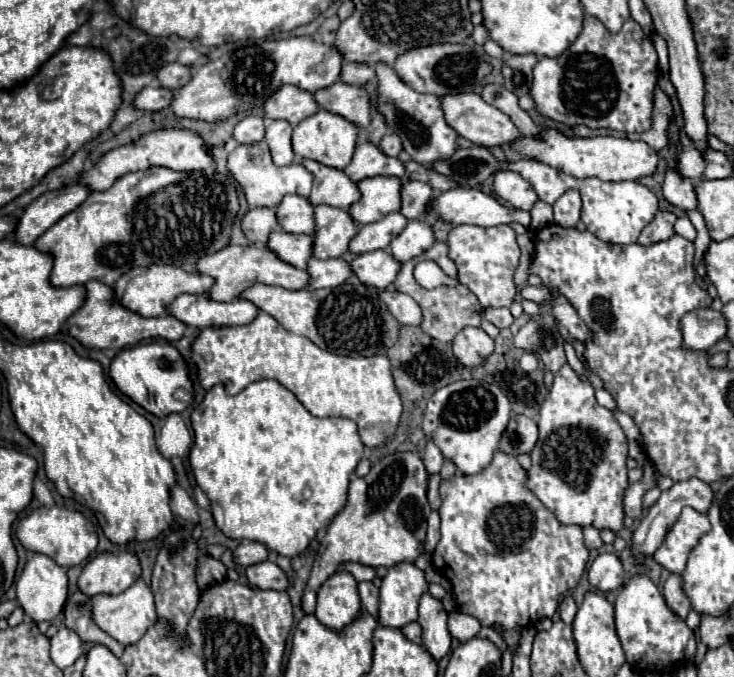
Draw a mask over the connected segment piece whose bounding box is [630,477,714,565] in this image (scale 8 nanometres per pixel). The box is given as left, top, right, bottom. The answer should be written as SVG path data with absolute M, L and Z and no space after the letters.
M694 477L694 479L688 479L688 481L678 481L678 483L674 483L670 489L662 491L660 499L658 499L658 501L650 507L650 511L640 519L638 527L636 527L634 533L632 533L632 545L630 545L630 549L632 549L632 557L636 559L636 565L642 565L646 557L652 557L652 555L654 555L654 551L662 545L666 533L670 531L670 527L674 525L674 521L678 519L678 515L680 515L680 511L682 511L684 507L692 507L692 509L696 509L698 513L708 513L708 509L710 509L710 505L712 505L712 499L714 499L712 487L710 487L708 483L696 479L696 477Z

